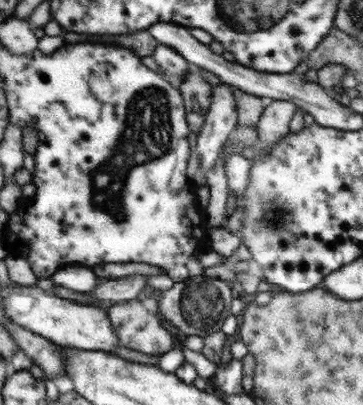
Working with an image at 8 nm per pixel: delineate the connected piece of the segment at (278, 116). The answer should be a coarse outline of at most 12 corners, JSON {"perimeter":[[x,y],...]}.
{"perimeter":[[273,100],[257,124],[254,146],[242,148],[252,159],[289,132],[296,111],[292,101]]}

